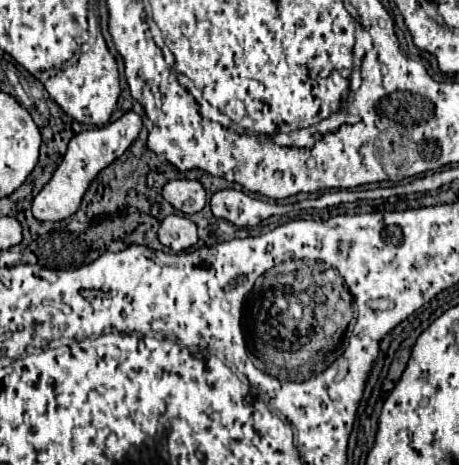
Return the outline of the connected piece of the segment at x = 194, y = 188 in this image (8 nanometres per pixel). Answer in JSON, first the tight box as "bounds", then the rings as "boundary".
{"bounds":[163,180,207,214],"boundary":[[[171,180],[163,186],[163,198],[183,214],[199,212],[205,202],[207,194],[197,180]]]}

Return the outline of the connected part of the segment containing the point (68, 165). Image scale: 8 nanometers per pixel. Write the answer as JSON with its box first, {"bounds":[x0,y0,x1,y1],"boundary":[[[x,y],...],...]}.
{"bounds":[33,110,143,222],"boundary":[[[129,110],[121,118],[117,118],[115,122],[111,122],[111,124],[107,124],[103,128],[83,130],[83,132],[75,134],[71,138],[69,146],[67,146],[67,152],[65,152],[61,164],[53,172],[51,180],[35,196],[35,200],[33,200],[33,216],[37,220],[41,220],[41,222],[47,222],[47,220],[55,222],[55,220],[65,220],[71,214],[75,214],[79,210],[81,198],[83,198],[85,190],[89,188],[89,184],[93,182],[93,178],[131,146],[131,142],[137,138],[141,126],[143,126],[141,116],[137,116],[135,112]]]}

